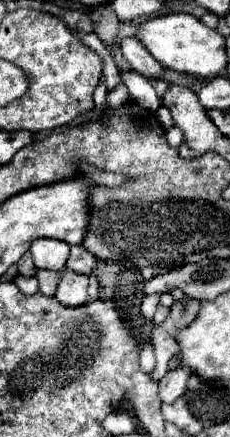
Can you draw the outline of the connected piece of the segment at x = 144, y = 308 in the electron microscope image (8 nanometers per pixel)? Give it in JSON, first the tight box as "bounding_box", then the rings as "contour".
{"bounding_box":[141,295,159,319],"contour":[[[159,295],[143,297],[143,303],[141,303],[141,313],[143,313],[143,317],[145,317],[145,319],[153,319],[157,305],[159,305]]]}

